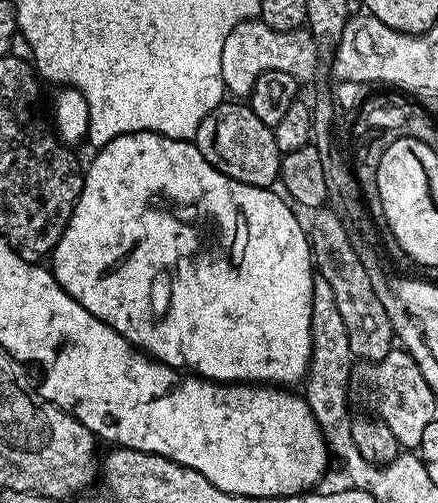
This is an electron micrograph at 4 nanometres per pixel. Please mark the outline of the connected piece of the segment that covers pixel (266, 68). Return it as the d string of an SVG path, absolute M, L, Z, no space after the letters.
M261 19L245 20L237 24L224 38L224 50L220 58L222 86L231 97L249 97L256 78L265 72L287 72L299 82L310 80L318 68L319 45L306 30L277 32L263 24Z

